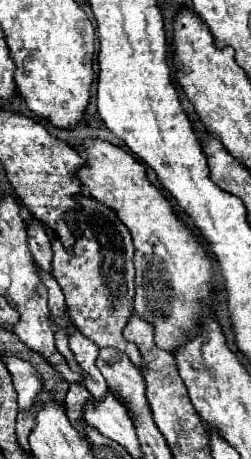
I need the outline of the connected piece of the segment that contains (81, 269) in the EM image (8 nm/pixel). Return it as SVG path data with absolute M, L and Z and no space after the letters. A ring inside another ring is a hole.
M82 196L78 202L82 204L82 210L76 212L76 224L80 224L82 236L70 252L64 250L58 238L52 242L54 278L66 296L68 316L98 348L116 348L124 352L136 368L142 368L144 362L138 348L122 336L122 328L132 314L134 302L134 246L130 232L122 222L118 222L116 212L110 212L110 208L98 200Z

